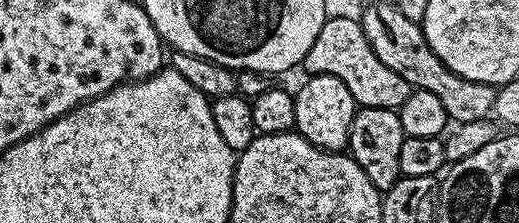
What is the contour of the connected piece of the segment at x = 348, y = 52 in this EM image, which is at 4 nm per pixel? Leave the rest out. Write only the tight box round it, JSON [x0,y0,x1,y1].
[301,16,413,110]

